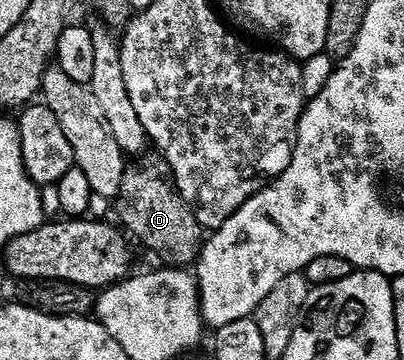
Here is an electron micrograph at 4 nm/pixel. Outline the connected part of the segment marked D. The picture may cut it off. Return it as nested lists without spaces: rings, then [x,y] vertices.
[[[164,162],[151,163],[137,175],[128,174],[116,200],[120,224],[155,253],[165,253],[164,264],[187,267],[194,264],[204,248],[205,229],[198,223],[197,212],[181,196]]]

